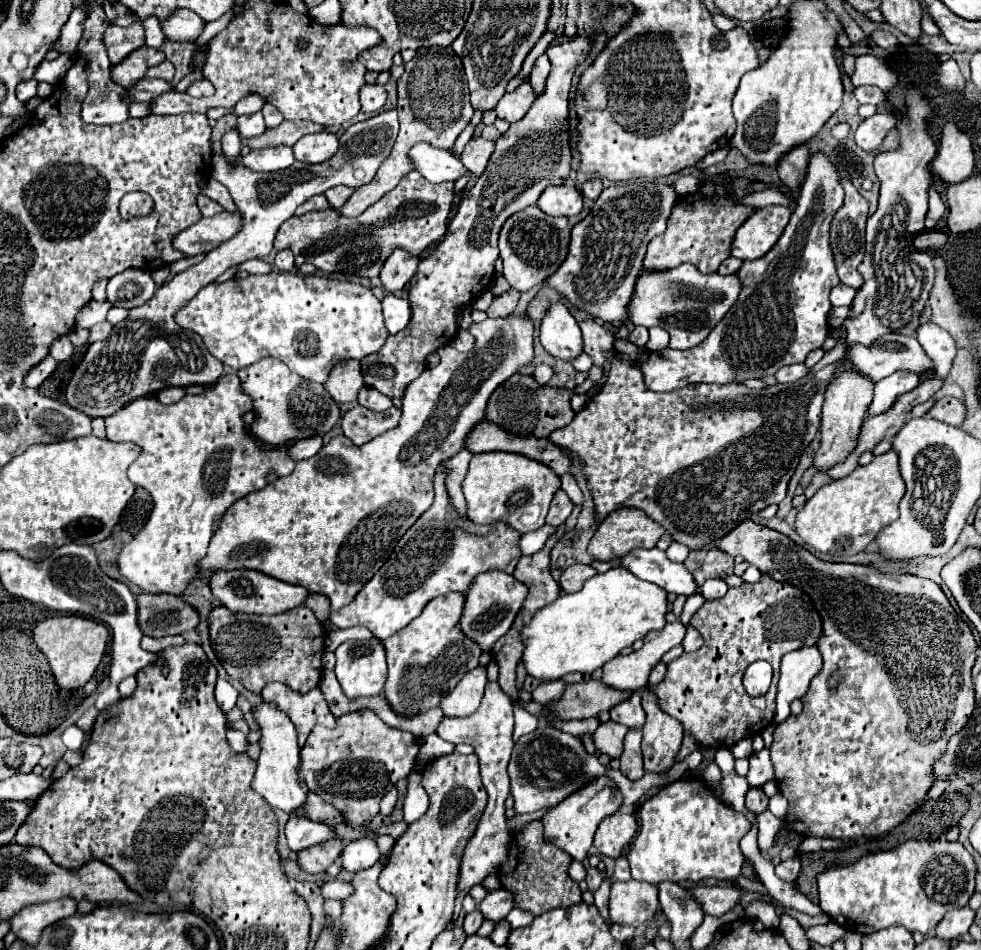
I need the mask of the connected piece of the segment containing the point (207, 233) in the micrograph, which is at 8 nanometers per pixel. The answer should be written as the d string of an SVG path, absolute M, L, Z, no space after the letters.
M222 212L212 218L202 218L194 226L182 230L172 240L172 246L176 246L176 250L189 257L207 254L220 246L224 240L232 238L240 226L242 226L240 214Z

